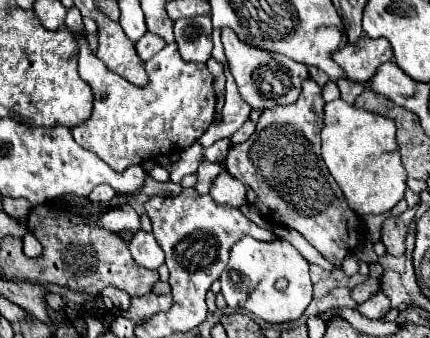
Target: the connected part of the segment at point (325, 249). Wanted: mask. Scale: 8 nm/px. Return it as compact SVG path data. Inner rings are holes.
M307 78L299 100L287 106L267 108L251 138L229 148L225 164L229 174L245 184L247 202L251 206L259 208L267 220L297 230L323 258L341 266L343 258L359 244L361 220L345 204L337 182L325 168L319 138L323 106L321 88Z

